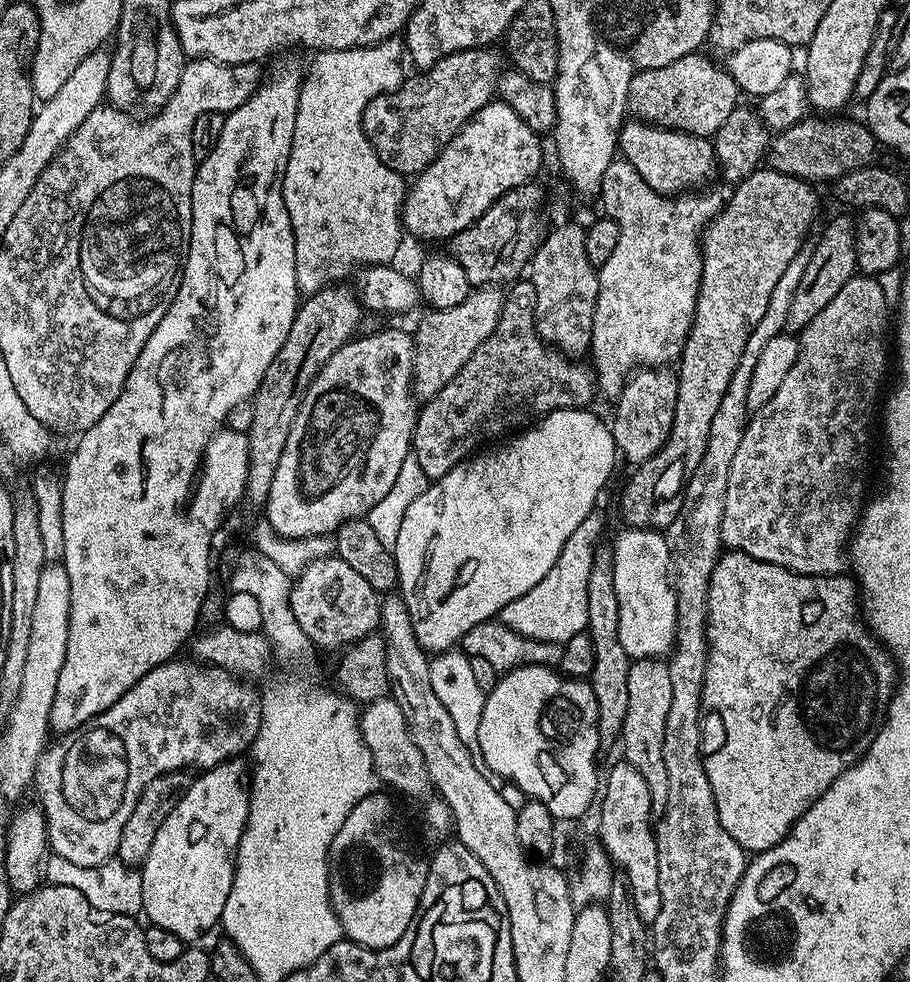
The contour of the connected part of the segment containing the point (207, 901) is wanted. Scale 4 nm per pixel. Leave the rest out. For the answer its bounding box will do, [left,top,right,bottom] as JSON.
[138,758,249,942]

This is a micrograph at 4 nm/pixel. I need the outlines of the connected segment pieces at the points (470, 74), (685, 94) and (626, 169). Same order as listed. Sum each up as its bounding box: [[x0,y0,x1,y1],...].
[[364,46,502,178],[628,52,741,138],[590,158,726,398]]

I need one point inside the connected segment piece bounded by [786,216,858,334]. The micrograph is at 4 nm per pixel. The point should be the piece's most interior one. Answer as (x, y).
(832, 263)

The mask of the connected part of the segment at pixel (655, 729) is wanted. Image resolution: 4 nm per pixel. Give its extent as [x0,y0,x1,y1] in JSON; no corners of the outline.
[619,659,670,813]

